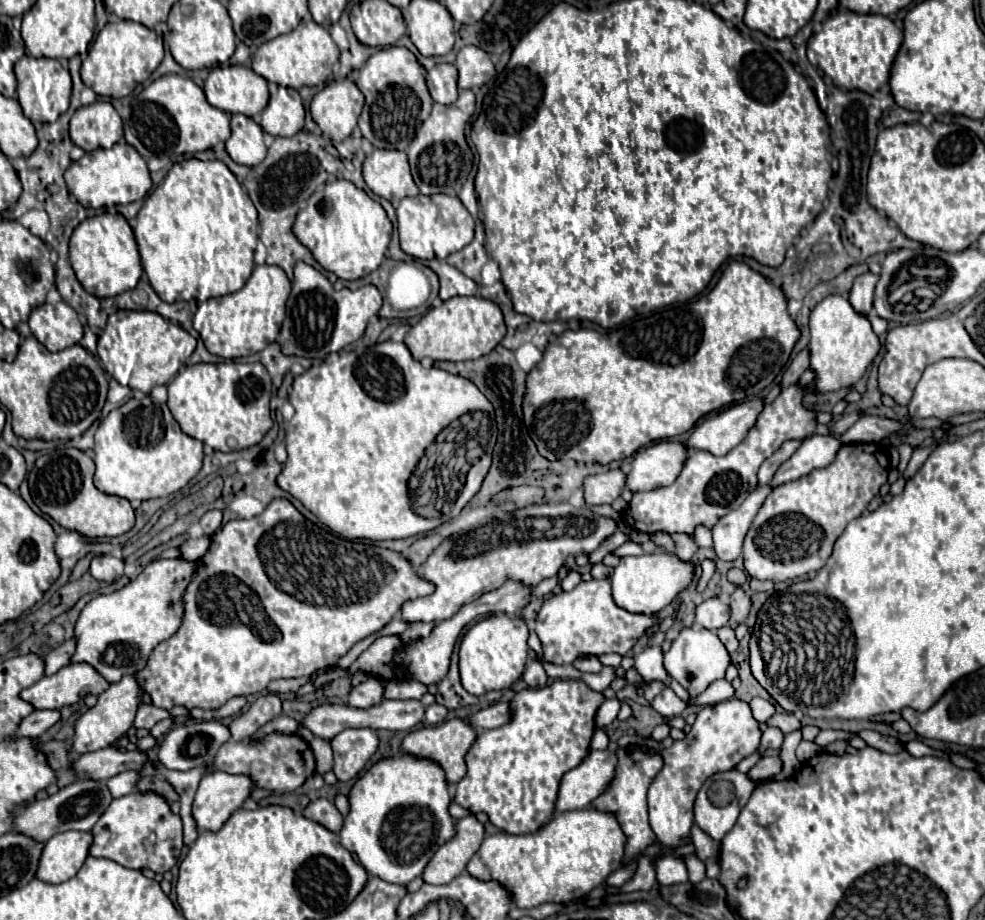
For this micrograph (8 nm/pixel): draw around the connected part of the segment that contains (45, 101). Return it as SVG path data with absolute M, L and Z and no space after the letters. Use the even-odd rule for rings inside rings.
M24 55L14 65L14 71L18 77L18 101L24 109L24 115L30 121L52 123L58 119L58 115L62 115L68 109L70 93L72 93L72 79L70 79L70 71L64 69L60 61L48 59L48 57L36 59L36 57Z

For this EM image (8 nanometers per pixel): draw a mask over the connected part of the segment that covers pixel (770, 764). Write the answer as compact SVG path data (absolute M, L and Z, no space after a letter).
M762 757L746 775L752 781L760 781L760 779L780 773L780 769L782 769L782 761L778 757Z

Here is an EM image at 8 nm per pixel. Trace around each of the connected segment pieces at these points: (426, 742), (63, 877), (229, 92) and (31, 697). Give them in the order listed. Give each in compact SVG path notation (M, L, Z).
M450 719L450 721L444 721L434 727L420 727L416 731L410 731L402 739L400 751L408 753L412 757L418 757L418 759L430 759L430 761L438 763L446 773L446 783L456 785L456 781L460 781L460 777L464 777L464 753L468 751L468 745L472 745L474 739L476 739L476 731L466 721Z
M58 833L44 843L36 879L44 883L64 883L72 879L88 857L90 833Z
M244 65L212 69L204 93L210 105L246 117L258 117L268 105L268 81Z
M70 663L58 673L42 677L32 687L22 689L20 699L30 703L34 709L60 709L78 703L88 693L100 695L104 689L108 689L108 681L104 681L90 665Z

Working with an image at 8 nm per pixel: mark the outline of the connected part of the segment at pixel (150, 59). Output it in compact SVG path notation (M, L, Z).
M124 19L118 23L104 25L92 49L88 51L88 57L82 63L80 75L84 85L92 87L96 95L126 97L130 95L128 91L134 91L136 85L146 81L156 71L162 59L164 59L164 47L158 41L158 35L136 21Z

